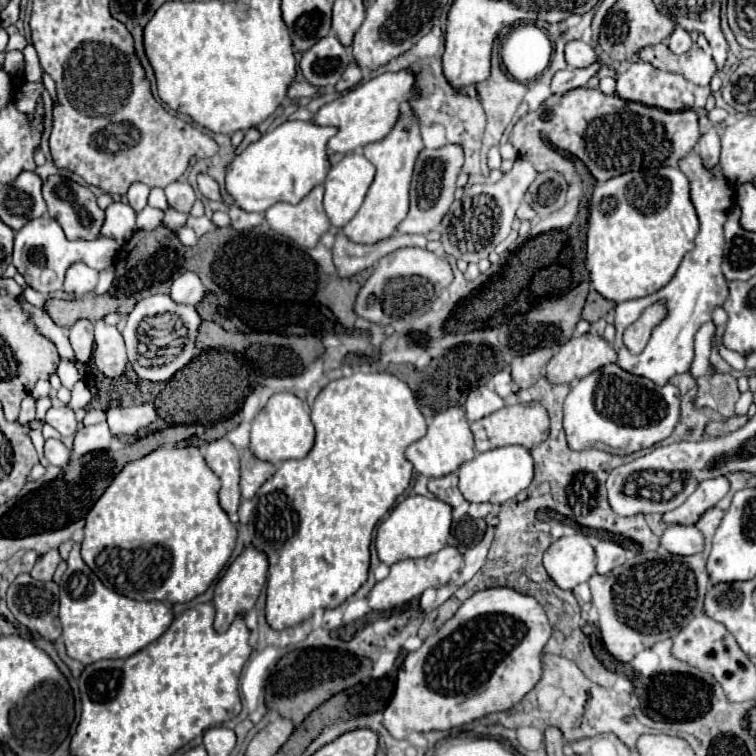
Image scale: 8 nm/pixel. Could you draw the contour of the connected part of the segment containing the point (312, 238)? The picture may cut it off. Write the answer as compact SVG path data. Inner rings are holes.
M318 184L304 200L298 204L278 202L266 210L266 220L270 228L286 238L292 238L304 248L314 248L320 236L330 228L328 216L322 206L324 186Z

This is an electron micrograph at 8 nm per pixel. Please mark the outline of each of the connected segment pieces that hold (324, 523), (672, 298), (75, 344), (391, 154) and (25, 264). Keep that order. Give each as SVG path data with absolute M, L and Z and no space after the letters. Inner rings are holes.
M331 348L326 349L325 352L325 359L322 359L322 361L319 362L317 360L312 366L309 366L307 369L305 369L303 372L300 374L296 374L294 376L284 376L284 377L279 377L279 376L268 376L266 377L263 382L258 384L255 388L253 388L250 392L250 394L246 397L246 400L243 402L242 407L240 410L234 414L234 416L226 419L226 420L220 420L220 422L217 422L216 424L213 424L212 426L208 426L205 430L205 432L200 435L194 435L191 438L189 438L186 441L183 441L178 448L184 448L184 446L194 446L194 448L198 448L200 450L200 454L204 456L206 454L206 446L210 444L210 442L214 442L214 440L220 440L220 438L226 438L232 446L236 446L236 450L238 450L238 454L240 454L240 480L242 479L242 452L246 452L246 450L250 450L250 434L251 434L251 426L254 418L262 412L262 408L268 404L268 400L270 400L270 396L274 396L274 394L280 394L280 392L288 392L288 394L294 394L294 396L298 396L300 400L304 400L308 406L310 406L310 413L311 413L311 408L312 408L312 422L314 422L314 426L316 426L316 442L314 442L314 446L312 446L312 450L308 452L308 456L304 456L304 458L300 458L300 460L286 460L286 462L282 462L280 464L274 464L276 466L276 474L270 478L270 480L266 480L264 484L262 484L262 488L256 492L256 496L254 498L250 498L250 500L244 500L247 498L242 498L241 497L241 492L240 492L240 504L238 504L238 508L240 505L240 510L236 510L236 514L234 516L230 516L228 514L230 520L234 523L237 524L239 522L239 517L240 516L240 524L242 526L246 526L246 530L248 530L248 534L252 534L252 544L258 548L258 550L262 550L266 556L268 556L268 562L270 562L270 570L268 570L268 600L266 600L266 618L268 618L268 624L274 628L274 630L284 630L284 628L290 628L290 626L296 626L296 624L300 624L300 622L304 622L304 620L308 620L308 618L312 618L312 614L318 610L318 608L336 608L336 606L340 606L346 598L350 598L364 582L366 582L366 578L368 578L368 566L370 566L370 540L372 540L372 532L374 532L374 528L376 528L376 524L382 520L385 515L392 509L394 506L396 499L406 488L408 488L408 484L410 484L410 478L412 478L412 464L404 458L404 450L406 450L406 446L408 444L412 444L412 442L416 442L416 440L420 440L424 434L426 434L426 420L424 420L424 416L422 416L422 412L418 410L418 406L416 406L416 398L414 398L414 394L412 394L412 390L408 388L408 384L404 382L404 380L400 380L400 378L396 378L396 376L392 376L392 374L386 374L386 372L376 372L376 374L364 374L364 372L354 372L352 376L348 376L348 378L340 378L340 380L336 380L339 377L342 377L342 363L344 358L346 357L347 354L351 352L332 352Z
M692 150L690 154L686 154L680 162L678 162L680 170L686 174L686 178L690 180L690 200L694 204L694 210L698 214L700 220L700 232L694 240L694 250L688 252L680 264L680 268L676 270L674 278L670 280L670 284L666 284L662 290L638 298L638 300L628 300L616 306L616 316L614 316L614 326L616 326L616 340L612 344L612 348L618 354L618 366L634 376L644 376L648 380L652 380L658 386L664 386L670 382L670 378L674 378L676 374L688 372L690 362L694 358L694 334L698 332L698 328L708 322L712 318L714 308L722 306L722 302L728 296L728 282L722 276L720 264L722 264L722 248L724 248L724 222L726 216L730 212L730 208L736 202L736 190L734 186L724 178L720 164L706 168L700 154L696 150ZM662 300L666 306L666 316L664 320L652 330L650 342L644 348L642 354L632 356L628 352L628 348L622 342L622 332L624 328L628 328L632 322L636 322L636 318L640 318L640 314L654 302Z
M78 320L70 328L70 344L80 362L88 362L94 350L94 324L90 320Z
M414 112L400 114L394 128L388 132L388 136L384 136L380 142L372 142L372 144L364 146L364 156L374 164L376 176L364 198L364 204L360 206L356 216L342 228L344 234L352 242L372 244L372 242L384 240L384 238L392 236L396 226L406 218L410 180L414 174L416 158L422 152L422 148L424 148L424 144L420 138L420 120L416 118Z
M44 214L40 218L34 218L32 222L28 222L28 226L24 226L22 230L16 232L12 264L16 266L18 274L24 276L24 280L30 288L34 288L36 292L42 292L42 294L52 294L62 288L64 274L72 264L84 262L90 268L104 270L114 264L118 250L120 250L120 246L112 238L98 238L96 242L68 240L64 236L64 232L60 230L60 224Z

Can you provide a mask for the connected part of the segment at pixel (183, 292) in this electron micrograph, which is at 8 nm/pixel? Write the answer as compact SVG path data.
M184 272L182 276L178 276L172 284L170 296L178 304L198 304L204 298L204 286L202 286L198 274Z

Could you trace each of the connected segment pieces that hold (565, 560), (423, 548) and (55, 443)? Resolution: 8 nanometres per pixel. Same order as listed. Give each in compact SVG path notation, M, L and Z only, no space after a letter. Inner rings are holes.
M576 532L552 542L544 552L544 568L562 590L572 590L586 582L596 572L596 556L588 536Z
M412 494L408 496L404 502L400 502L386 520L382 520L378 524L376 530L376 554L380 558L380 562L384 562L386 566L392 566L400 560L416 560L416 558L424 558L430 554L436 554L438 550L442 550L446 546L448 534L450 534L450 526L452 526L452 508L444 502L440 502L438 498L426 498L426 496L418 496Z
M48 438L46 444L44 444L44 456L46 456L46 460L50 464L64 468L68 464L68 460L70 460L70 450L60 440Z

